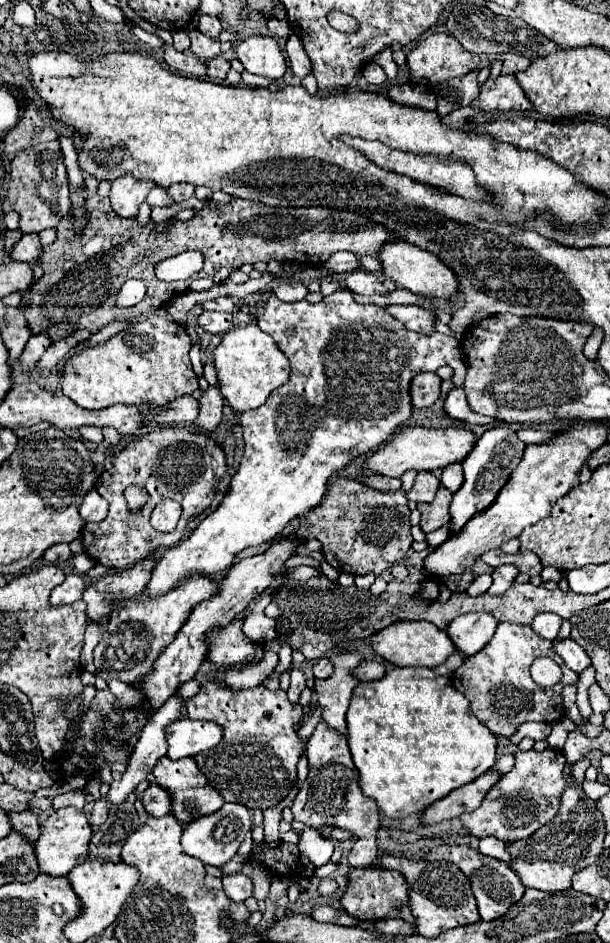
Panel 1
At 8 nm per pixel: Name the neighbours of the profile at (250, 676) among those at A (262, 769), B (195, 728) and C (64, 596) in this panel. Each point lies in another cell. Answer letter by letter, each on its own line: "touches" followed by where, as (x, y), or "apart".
A: touches (234, 688)
B: apart
C: apart

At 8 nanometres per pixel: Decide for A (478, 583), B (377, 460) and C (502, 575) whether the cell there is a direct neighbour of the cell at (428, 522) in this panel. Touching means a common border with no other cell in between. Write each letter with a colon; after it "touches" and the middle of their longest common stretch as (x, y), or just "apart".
A: apart
B: apart
C: apart

